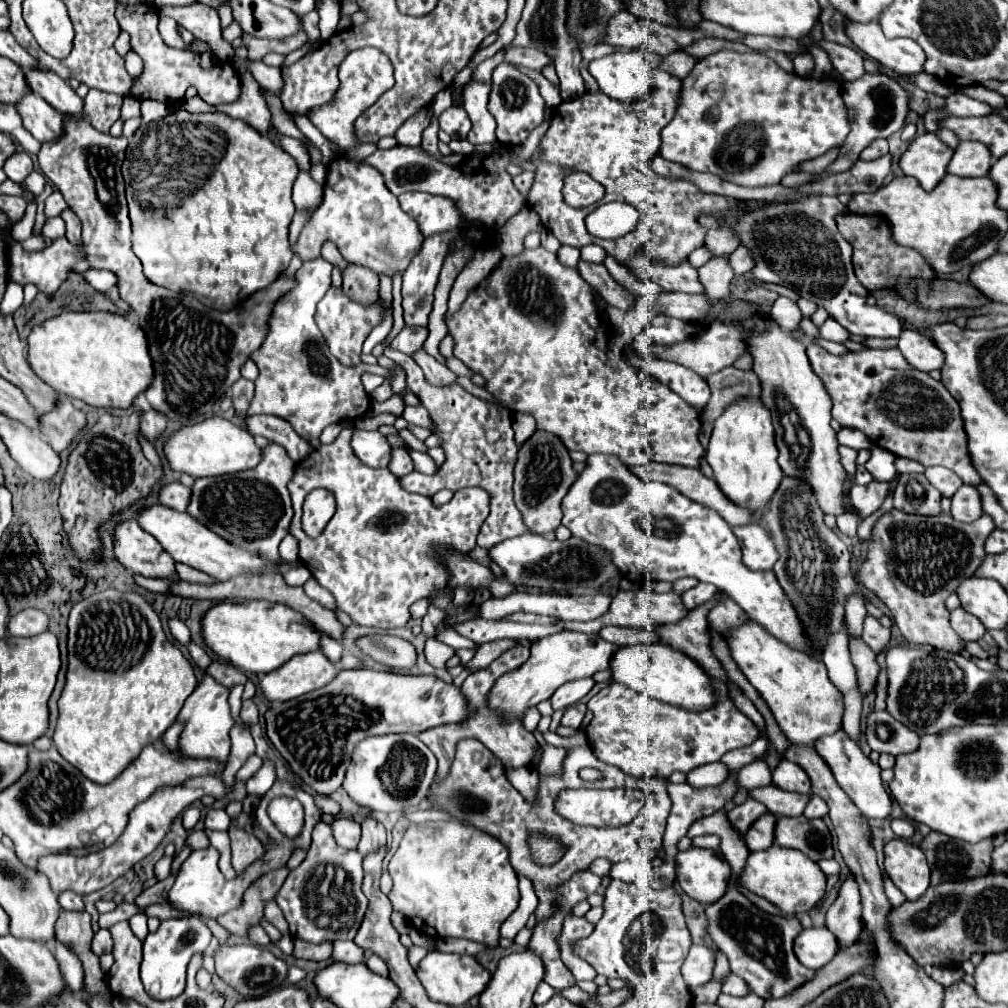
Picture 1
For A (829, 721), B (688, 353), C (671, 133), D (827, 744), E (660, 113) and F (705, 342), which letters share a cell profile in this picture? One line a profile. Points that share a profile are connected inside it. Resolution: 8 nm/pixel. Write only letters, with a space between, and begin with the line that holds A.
A
B F
C
D
E

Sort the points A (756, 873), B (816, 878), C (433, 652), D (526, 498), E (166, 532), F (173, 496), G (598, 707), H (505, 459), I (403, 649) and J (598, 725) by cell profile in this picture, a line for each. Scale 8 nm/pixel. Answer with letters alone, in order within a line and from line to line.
A B
C
D
E
F
G J
H
I

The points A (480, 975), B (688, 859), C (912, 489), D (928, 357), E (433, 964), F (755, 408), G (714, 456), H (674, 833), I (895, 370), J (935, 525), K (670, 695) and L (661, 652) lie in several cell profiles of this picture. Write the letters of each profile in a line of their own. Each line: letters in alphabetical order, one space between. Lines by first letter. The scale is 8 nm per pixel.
A E
B
C
D
F G
H
I
J
K L

